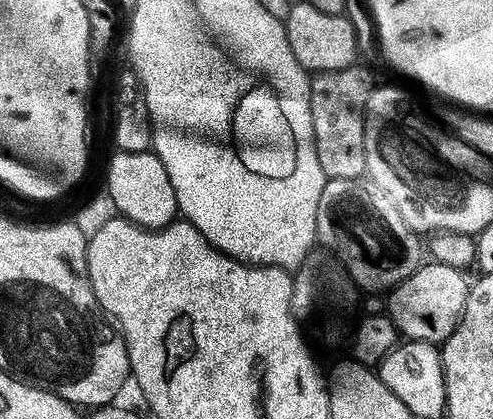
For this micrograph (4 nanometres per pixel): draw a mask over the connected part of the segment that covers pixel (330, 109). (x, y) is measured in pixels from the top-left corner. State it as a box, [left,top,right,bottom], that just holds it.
[310,64,374,180]

